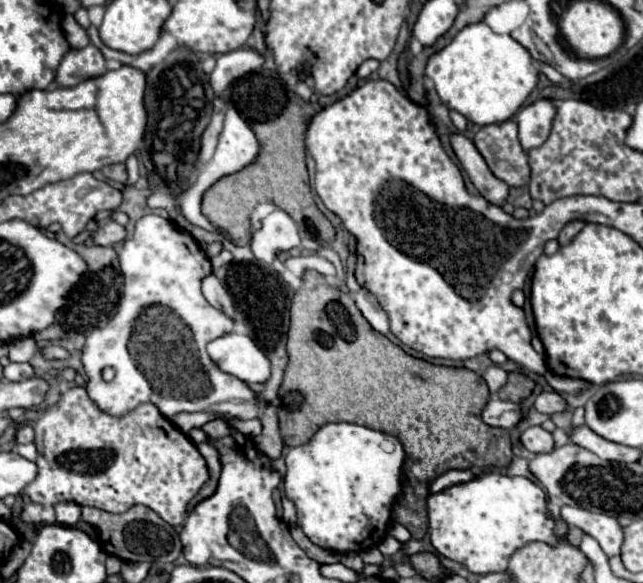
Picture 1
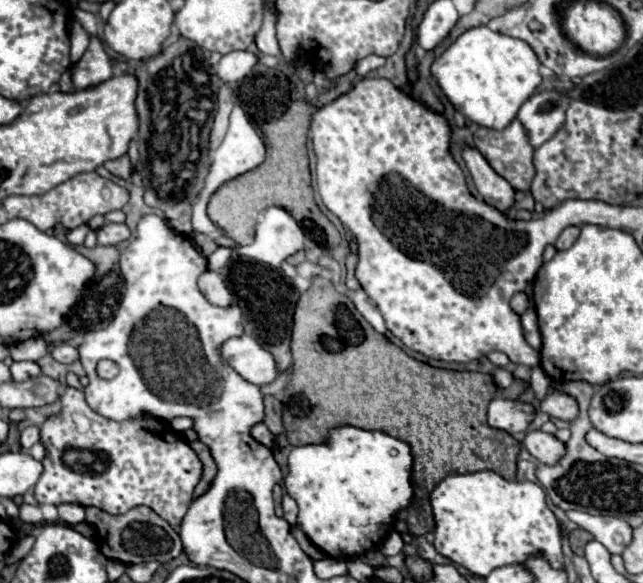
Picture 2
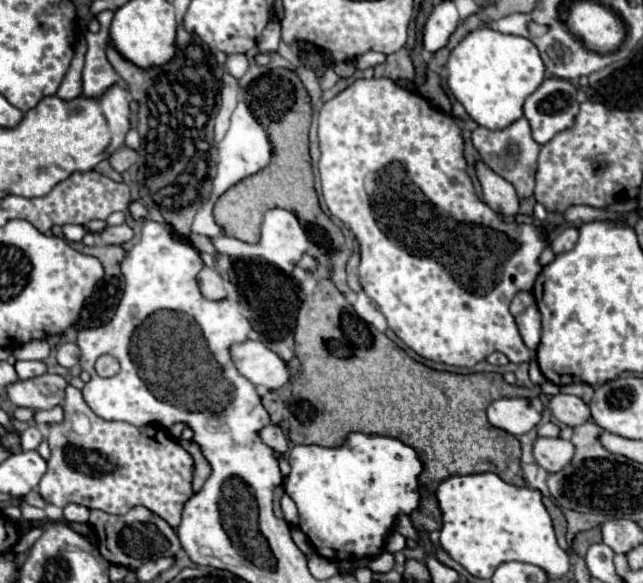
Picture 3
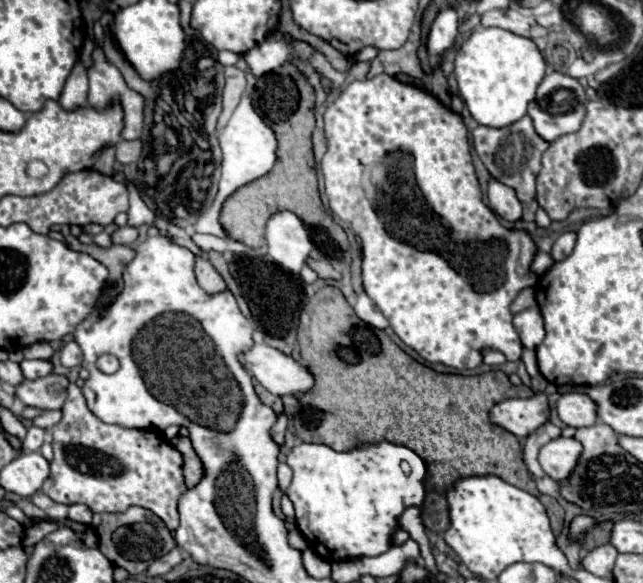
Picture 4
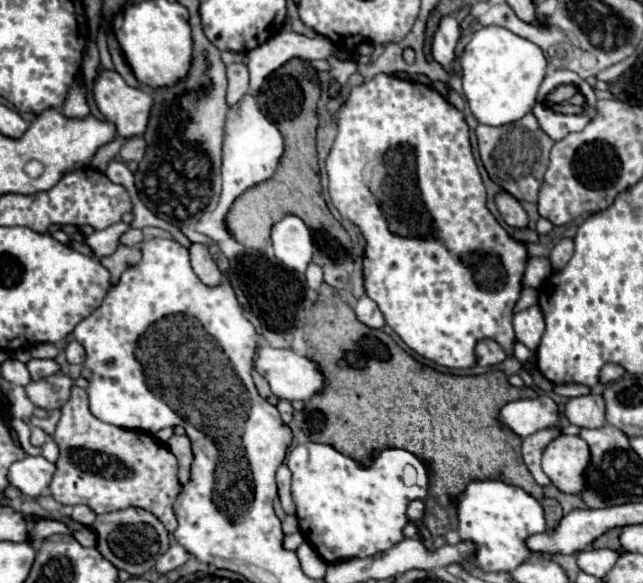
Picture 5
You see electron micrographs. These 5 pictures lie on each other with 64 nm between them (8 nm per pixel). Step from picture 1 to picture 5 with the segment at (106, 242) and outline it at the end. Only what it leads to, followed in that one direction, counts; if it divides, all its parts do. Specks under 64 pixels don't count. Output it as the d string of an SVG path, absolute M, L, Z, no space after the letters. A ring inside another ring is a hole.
M130 228L128 232L124 232L124 234L120 236L120 242L126 244L126 246L138 246L138 244L142 242L142 230Z

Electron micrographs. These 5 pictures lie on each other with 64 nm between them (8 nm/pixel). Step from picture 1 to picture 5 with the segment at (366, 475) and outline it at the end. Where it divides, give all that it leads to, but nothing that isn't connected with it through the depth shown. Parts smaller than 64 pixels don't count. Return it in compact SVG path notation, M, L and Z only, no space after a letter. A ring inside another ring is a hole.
M304 442L290 450L286 456L286 466L292 470L292 500L296 504L300 532L326 562L374 556L404 540L402 528L408 524L406 508L412 500L424 500L428 490L428 472L424 462L402 448L380 450L372 456L372 464L364 466L328 444Z

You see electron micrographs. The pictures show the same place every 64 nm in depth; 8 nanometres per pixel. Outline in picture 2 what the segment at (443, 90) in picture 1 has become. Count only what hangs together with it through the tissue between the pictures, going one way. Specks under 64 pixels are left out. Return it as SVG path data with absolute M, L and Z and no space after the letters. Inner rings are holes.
M476 26L462 32L456 42L434 60L430 70L440 90L458 112L494 130L506 128L542 82L540 62L534 50L524 40L492 32L488 26Z

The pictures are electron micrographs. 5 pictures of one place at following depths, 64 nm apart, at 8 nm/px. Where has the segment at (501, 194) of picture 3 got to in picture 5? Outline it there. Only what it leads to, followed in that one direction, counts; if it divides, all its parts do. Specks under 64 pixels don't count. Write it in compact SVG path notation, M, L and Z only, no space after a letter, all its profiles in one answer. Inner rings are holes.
M500 190L494 196L494 200L496 200L496 206L498 206L500 216L504 218L504 222L508 226L514 226L514 228L528 226L528 214L524 212L524 208L520 206L520 202L512 194L508 194L506 190Z

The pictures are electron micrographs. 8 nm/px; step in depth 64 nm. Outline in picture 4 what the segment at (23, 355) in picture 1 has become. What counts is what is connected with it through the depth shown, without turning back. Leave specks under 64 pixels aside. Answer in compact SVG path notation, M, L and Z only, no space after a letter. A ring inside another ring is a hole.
M34 342L30 346L26 346L22 350L24 358L40 358L40 360L50 360L50 356L54 354L52 346L48 342Z

